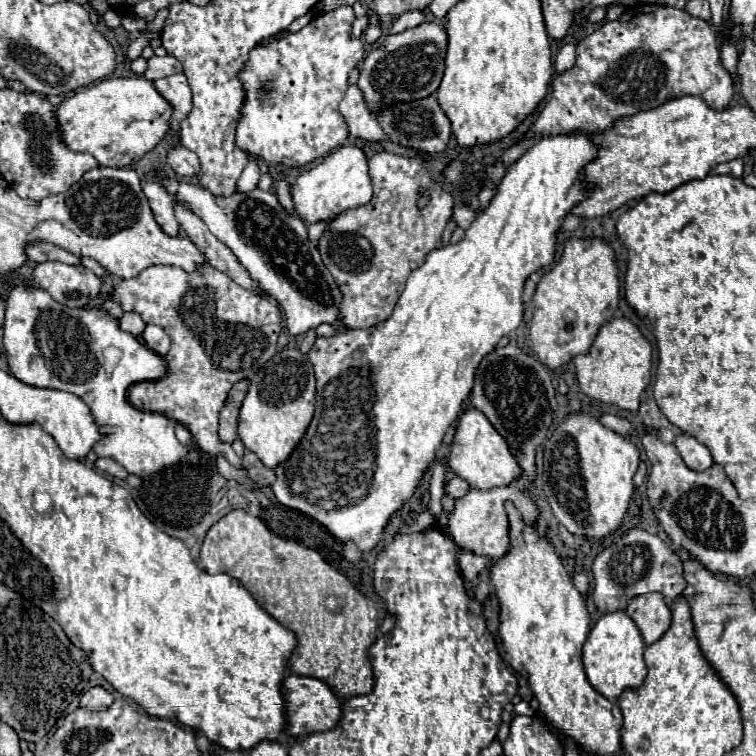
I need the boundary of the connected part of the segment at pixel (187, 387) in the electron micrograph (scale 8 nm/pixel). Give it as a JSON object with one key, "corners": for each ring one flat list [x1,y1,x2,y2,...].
{"corners":[[204,263,194,273,186,273,172,265,152,265,140,275,124,279,114,287,114,297,124,311,136,311,146,323,162,327,170,339,172,347,166,355,168,373,158,381,144,381,130,389,130,403,144,411,158,411,182,425,186,425,200,445,200,449,212,457,224,455,232,465,242,467,240,457,232,451,228,443,220,443,218,437,218,413,228,397,232,385,240,379,250,379,258,369,276,353,276,341,282,331,282,311,278,303,266,295,248,293,244,287,234,283,226,273]]}

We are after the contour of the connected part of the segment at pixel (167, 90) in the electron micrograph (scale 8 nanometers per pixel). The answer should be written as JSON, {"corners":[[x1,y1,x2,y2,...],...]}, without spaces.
{"corners":[[176,73,170,77,162,77,154,81,156,91,172,105,172,119,170,119,170,131,180,131,180,121,190,113,192,109,192,93,188,87,188,81,184,73]]}

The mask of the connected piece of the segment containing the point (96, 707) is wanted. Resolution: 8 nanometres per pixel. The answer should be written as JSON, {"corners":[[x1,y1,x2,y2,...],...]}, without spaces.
{"corners":[[104,687,88,689,80,699,80,707,88,711,102,711,108,709,112,703,114,703,114,695,108,693]]}

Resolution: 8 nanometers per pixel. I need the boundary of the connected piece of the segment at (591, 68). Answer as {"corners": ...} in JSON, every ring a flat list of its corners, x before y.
{"corners":[[636,3,626,7,626,11,616,19,604,23,592,35,584,37,576,47,576,65,552,81,552,99,542,109,540,117,528,131,532,135,562,135,562,133,596,133,612,127,616,117,636,115,640,111,654,109,670,99,694,95,706,101,714,111,722,111,730,105,734,95,734,83,728,71,720,65,718,33,704,19,696,19,682,9,666,5,666,13,656,7,656,3]]}

